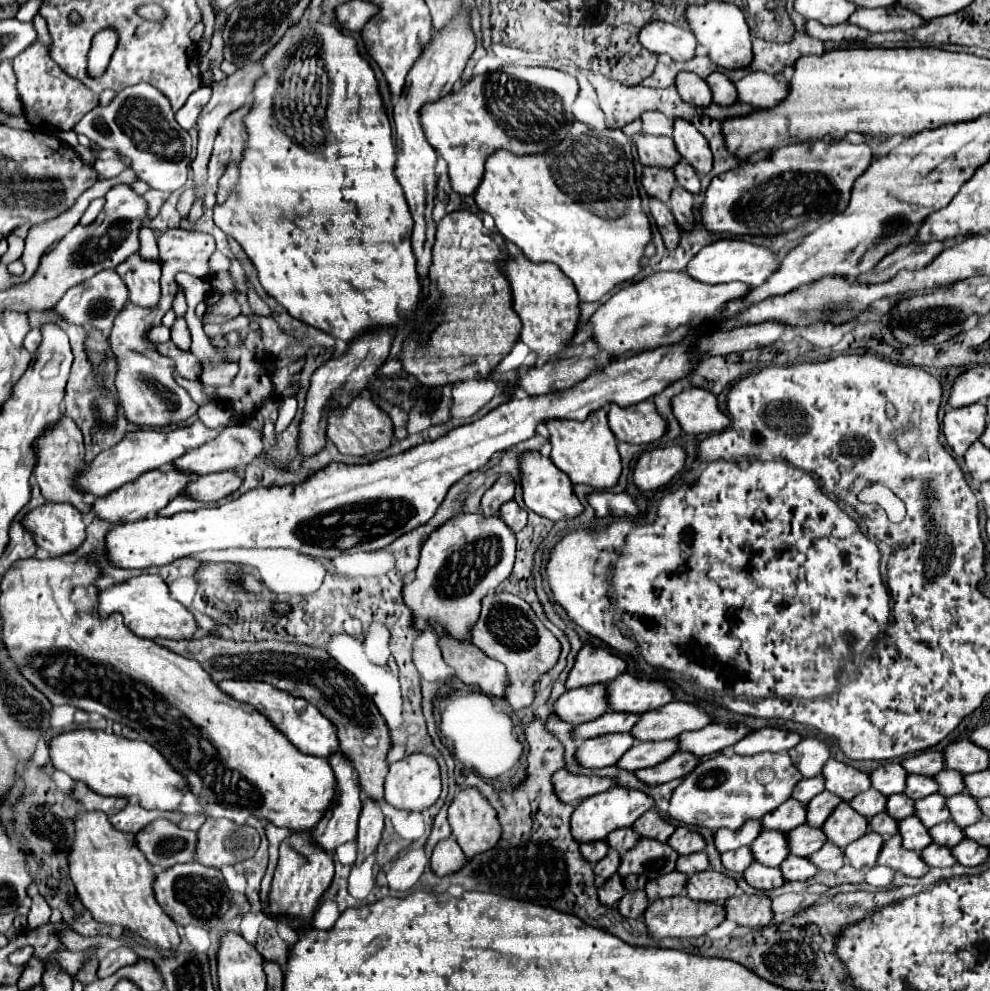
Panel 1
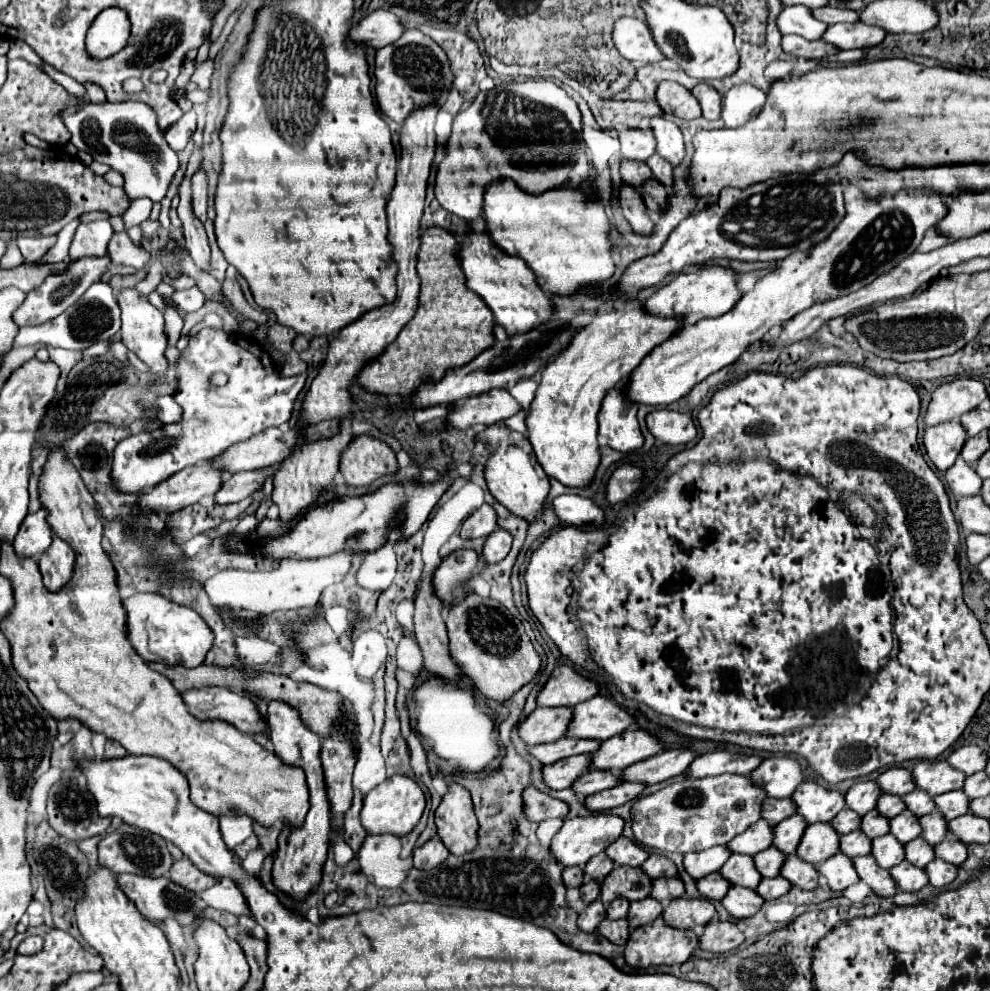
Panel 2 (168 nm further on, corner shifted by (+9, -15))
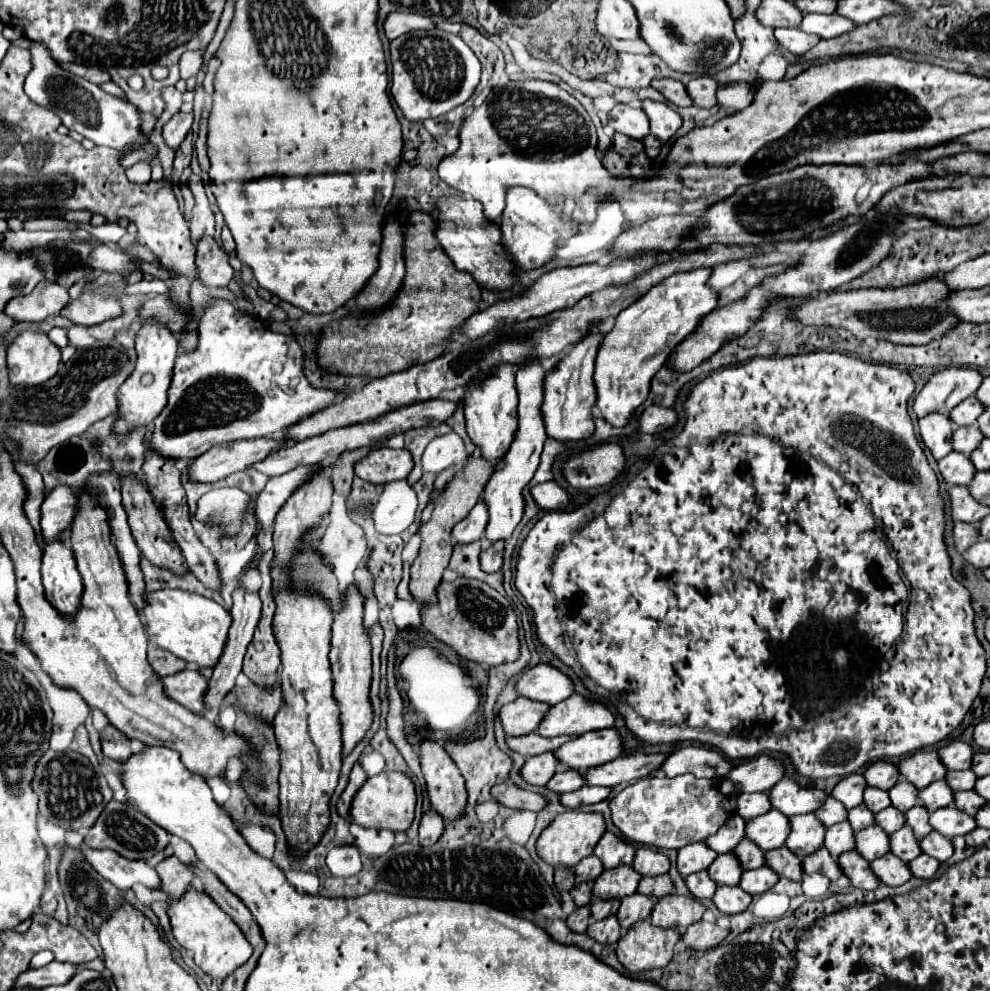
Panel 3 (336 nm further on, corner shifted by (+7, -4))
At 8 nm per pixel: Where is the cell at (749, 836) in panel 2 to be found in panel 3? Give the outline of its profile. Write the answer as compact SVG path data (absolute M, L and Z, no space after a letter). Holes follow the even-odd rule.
M741 815L729 817L727 823L719 829L719 833L707 837L705 843L711 845L711 849L715 849L717 853L729 853L739 845L739 841L745 839L745 825L747 819L743 819Z

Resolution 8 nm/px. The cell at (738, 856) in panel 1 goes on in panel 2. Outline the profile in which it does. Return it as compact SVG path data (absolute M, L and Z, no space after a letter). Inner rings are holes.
M713 872L701 880L697 880L697 890L707 900L721 900L727 894L729 882L721 878L719 872Z

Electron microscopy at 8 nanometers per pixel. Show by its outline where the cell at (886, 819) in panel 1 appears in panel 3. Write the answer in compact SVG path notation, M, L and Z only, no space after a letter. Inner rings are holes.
M843 821L839 825L833 825L827 829L825 835L825 847L833 857L839 857L841 853L855 849L855 831L851 829L849 821Z

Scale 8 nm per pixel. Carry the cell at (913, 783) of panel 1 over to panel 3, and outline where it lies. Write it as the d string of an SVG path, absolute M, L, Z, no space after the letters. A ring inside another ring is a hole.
M867 787L867 789L865 789L865 805L867 805L873 813L879 813L881 809L885 809L885 807L891 805L889 793L883 791L883 789L877 789L877 787Z

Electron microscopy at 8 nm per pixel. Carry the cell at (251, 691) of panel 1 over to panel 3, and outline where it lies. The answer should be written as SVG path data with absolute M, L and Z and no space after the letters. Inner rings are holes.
M185 669L181 673L169 675L163 679L163 687L171 699L185 705L193 713L201 713L205 709L205 693L207 679L197 669Z

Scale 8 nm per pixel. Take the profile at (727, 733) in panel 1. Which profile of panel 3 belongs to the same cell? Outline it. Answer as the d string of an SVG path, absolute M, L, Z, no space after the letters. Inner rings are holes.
M663 753L623 755L595 769L589 769L585 773L585 779L587 779L587 785L615 787L619 783L631 783L633 779L649 777L649 773L655 773L665 763L665 759L667 755Z

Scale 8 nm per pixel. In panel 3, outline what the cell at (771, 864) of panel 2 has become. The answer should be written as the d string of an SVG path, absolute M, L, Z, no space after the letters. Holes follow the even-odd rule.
M743 839L733 853L739 857L743 869L759 869L765 865L765 851L759 849L759 845L755 845L753 841Z

